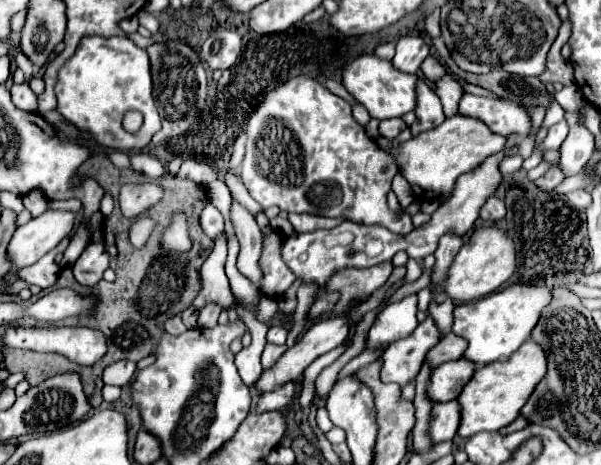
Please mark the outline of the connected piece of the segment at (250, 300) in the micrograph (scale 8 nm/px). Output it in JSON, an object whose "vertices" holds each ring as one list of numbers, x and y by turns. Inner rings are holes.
{"vertices":[[225,221,225,233,229,235,229,255,227,255,227,265,225,265,225,271,227,271,227,277,231,281,231,291,235,295,235,299,249,307,249,305,257,305,257,295,253,295,253,283,249,283,249,279,245,279,237,267,235,267,235,259,237,259,237,251,239,251,239,245,237,245,237,239,235,239,235,233,233,233,233,225,231,221]]}

